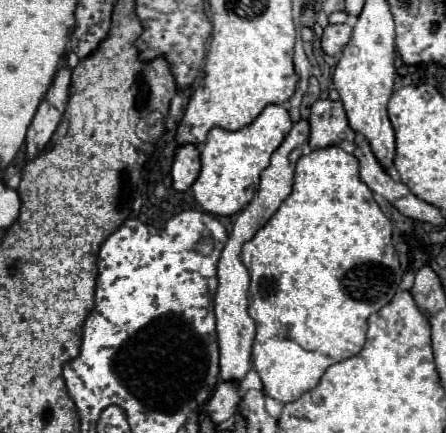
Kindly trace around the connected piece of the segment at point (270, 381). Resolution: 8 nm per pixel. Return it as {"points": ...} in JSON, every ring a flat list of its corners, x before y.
{"points":[[329,146,329,148,317,148,307,156,301,156,297,160,297,168,295,168,295,184,293,184,293,192,291,196,279,206,279,210,271,216,271,220,257,230,257,234,243,244,241,250,241,260,247,266,249,274,251,274,251,288,249,288,249,316,255,320,257,324,257,336,253,340,253,366,259,372,261,380,263,380,263,390,287,404,297,400,301,394,305,394,305,390,311,390,313,386,317,386,321,374,325,372,325,368,329,368,333,362,341,362,345,358,351,358,353,354,357,354,363,344,365,344,365,332,367,332,367,318,371,314,375,314,377,310,381,310,397,292,399,282,401,282,401,268,399,268,399,258,397,252,393,248,391,242,391,222,389,218,381,212,379,204,373,198,373,192,369,190,369,186,359,178,359,160,353,154,347,154,343,148,339,146]]}

